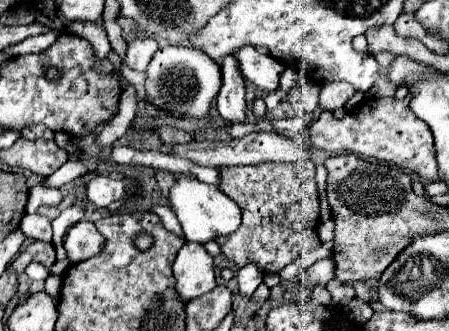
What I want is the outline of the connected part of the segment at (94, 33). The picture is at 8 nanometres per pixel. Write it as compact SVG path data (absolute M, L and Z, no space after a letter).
M70 22L70 24L66 24L66 28L68 28L68 32L86 38L94 46L96 56L100 56L100 58L106 58L108 52L112 50L112 46L106 38L106 30L100 22Z

